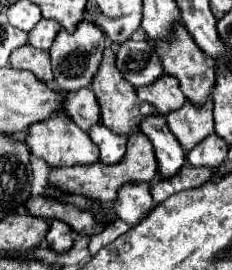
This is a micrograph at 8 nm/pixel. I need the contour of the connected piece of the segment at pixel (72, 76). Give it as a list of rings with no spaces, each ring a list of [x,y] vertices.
[[[83,20],[75,32],[61,30],[49,50],[53,74],[55,74],[55,84],[65,92],[77,92],[81,88],[89,88],[91,80],[99,68],[103,48],[105,48],[103,30],[95,28],[95,24],[89,24],[87,20]]]

